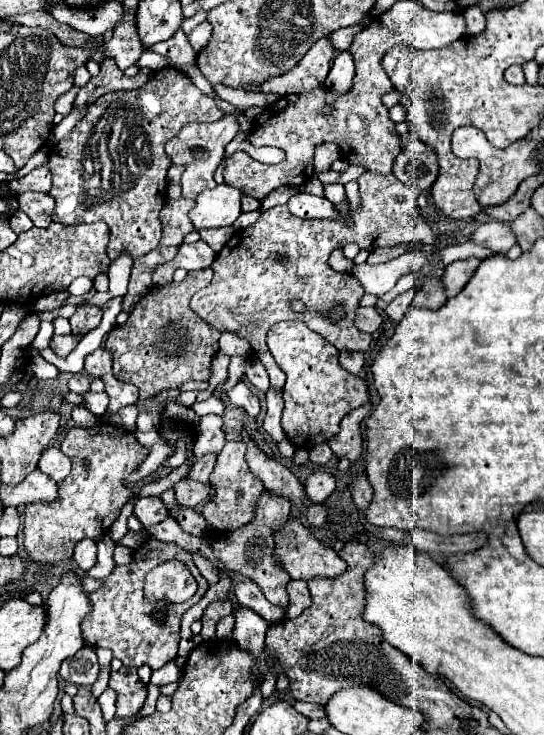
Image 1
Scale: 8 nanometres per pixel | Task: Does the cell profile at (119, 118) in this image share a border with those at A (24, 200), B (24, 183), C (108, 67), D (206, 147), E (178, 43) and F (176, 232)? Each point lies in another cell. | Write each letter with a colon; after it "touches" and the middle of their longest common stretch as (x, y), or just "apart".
A: touches (54, 205)
B: touches (51, 176)
C: touches (123, 89)
D: touches (180, 131)
E: touches (177, 67)
F: touches (160, 220)

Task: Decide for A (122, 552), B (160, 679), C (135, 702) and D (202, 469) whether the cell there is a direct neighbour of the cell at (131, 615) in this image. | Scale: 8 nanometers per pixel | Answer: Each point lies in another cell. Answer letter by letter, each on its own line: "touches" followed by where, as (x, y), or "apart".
A: touches (127, 562)
B: touches (163, 664)
C: touches (130, 666)
D: apart

